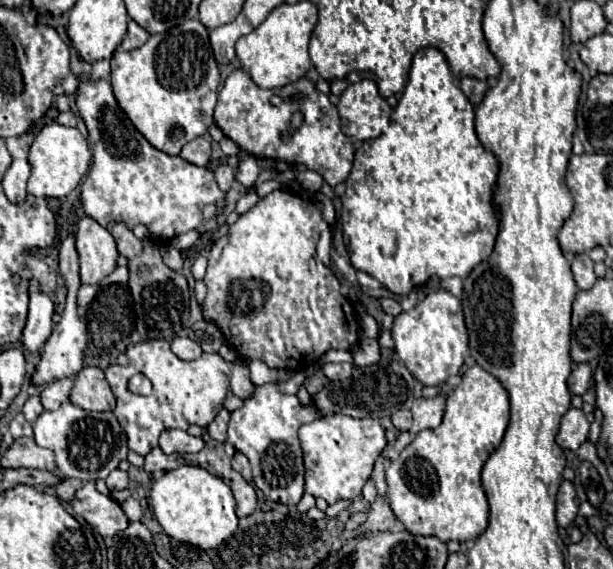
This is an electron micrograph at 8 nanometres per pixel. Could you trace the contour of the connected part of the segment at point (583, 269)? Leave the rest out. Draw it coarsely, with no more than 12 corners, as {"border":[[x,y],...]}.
{"border":[[587,253],[571,261],[575,283],[587,291],[595,283],[593,261]]}

